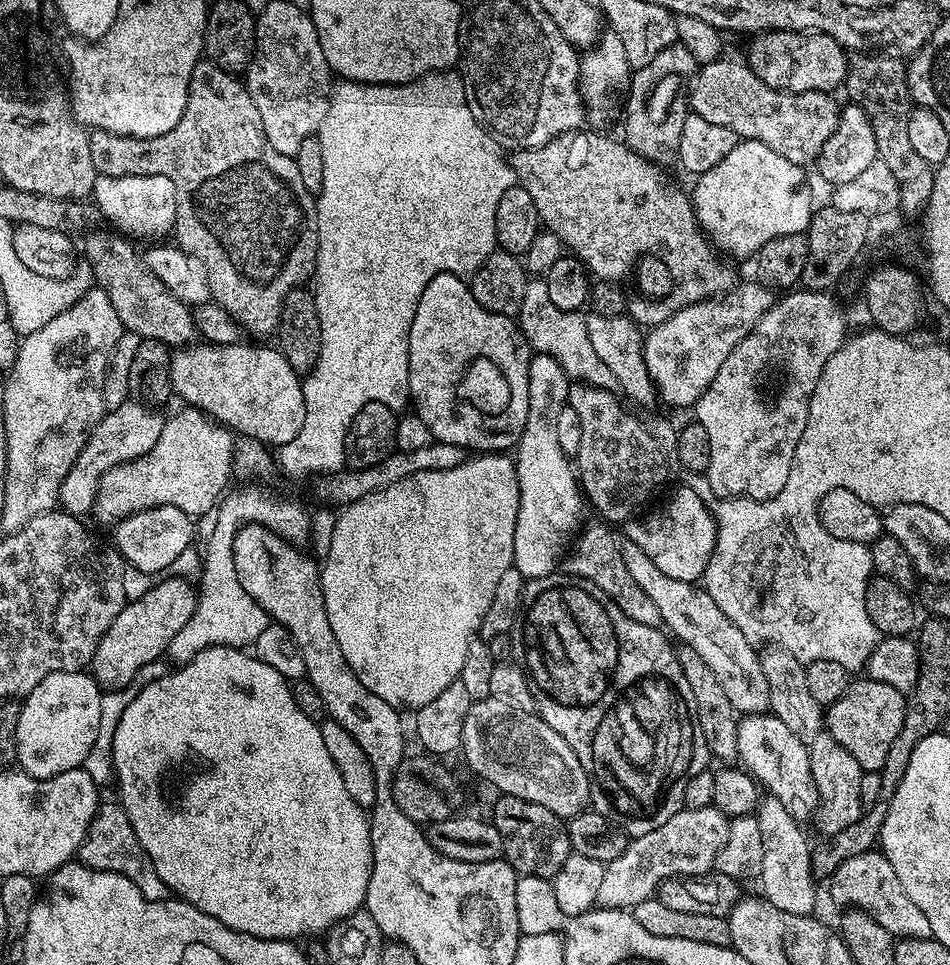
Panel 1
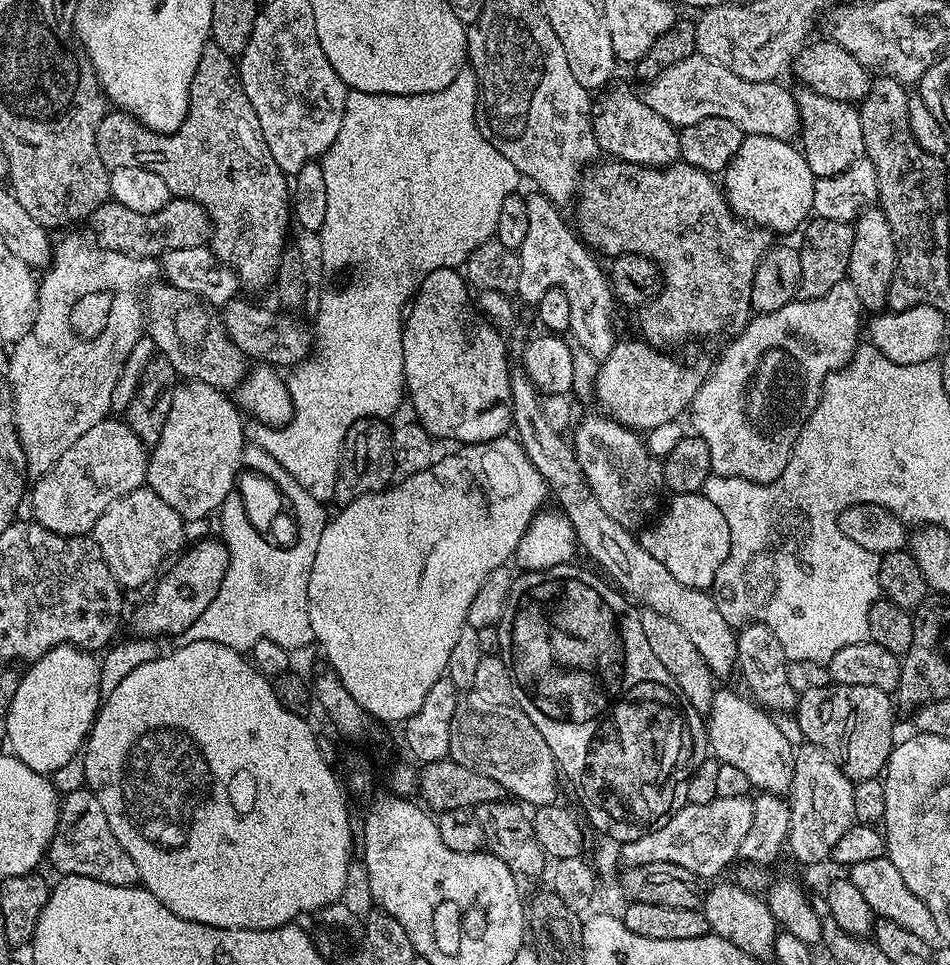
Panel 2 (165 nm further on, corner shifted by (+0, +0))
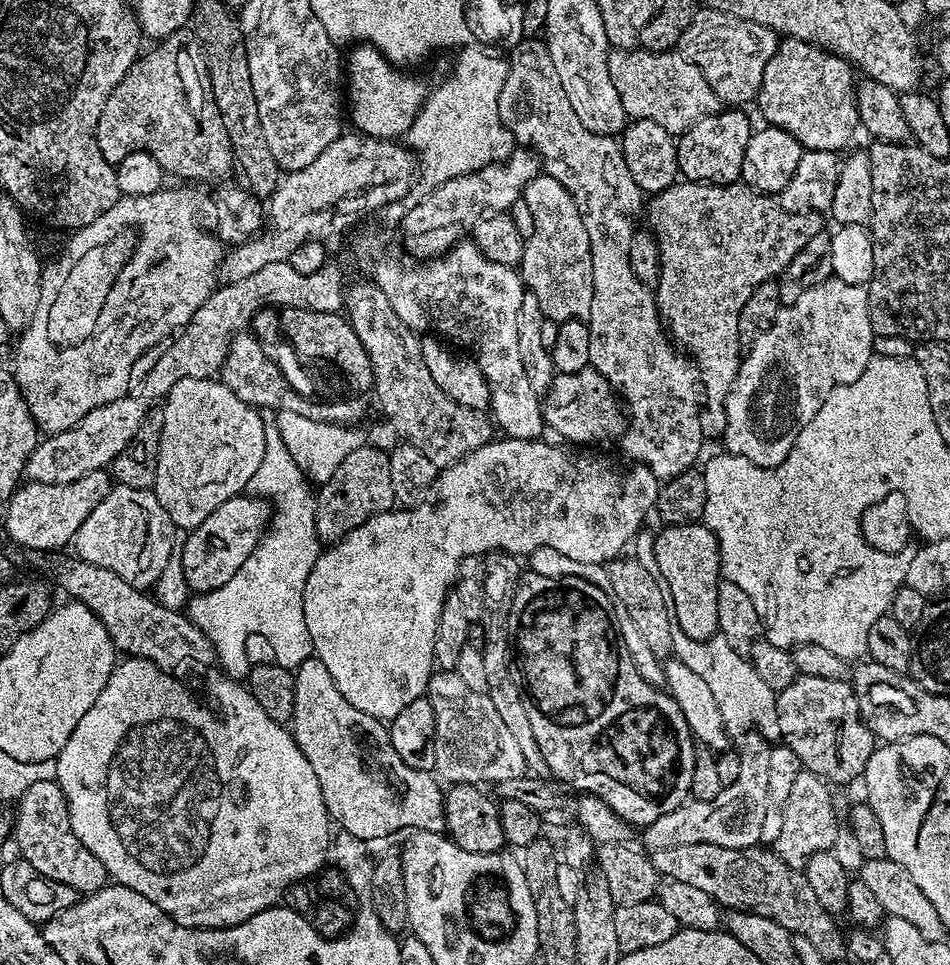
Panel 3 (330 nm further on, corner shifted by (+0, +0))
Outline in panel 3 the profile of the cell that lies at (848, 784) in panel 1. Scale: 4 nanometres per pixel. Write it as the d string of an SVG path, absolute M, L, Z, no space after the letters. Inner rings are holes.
M801 770L794 786L790 789L790 798L786 798L782 808L782 834L778 834L774 851L786 862L803 870L810 858L819 852L827 852L836 841L836 804L832 801L833 789L820 777L807 770Z

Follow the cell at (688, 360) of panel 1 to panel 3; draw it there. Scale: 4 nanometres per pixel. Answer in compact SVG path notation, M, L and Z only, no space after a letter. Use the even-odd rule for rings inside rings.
M590 366L574 374L557 374L543 397L542 413L545 425L551 431L553 428L561 441L576 446L588 446L591 440L604 440L607 436L619 437L626 427L626 416L614 389Z

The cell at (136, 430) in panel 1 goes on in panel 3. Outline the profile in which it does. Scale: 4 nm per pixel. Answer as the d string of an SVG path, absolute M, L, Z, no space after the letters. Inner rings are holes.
M107 471L91 472L69 484L25 483L12 493L4 512L4 528L16 546L21 549L42 548L60 550L71 545L76 532L90 518L90 510L106 498L114 486L114 481Z

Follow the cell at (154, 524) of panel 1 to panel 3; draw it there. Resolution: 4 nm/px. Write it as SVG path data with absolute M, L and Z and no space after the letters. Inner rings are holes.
M116 484L90 510L90 518L82 522L76 532L74 552L94 566L114 571L132 586L148 590L155 585L170 558L173 531L172 519L162 510L155 491Z

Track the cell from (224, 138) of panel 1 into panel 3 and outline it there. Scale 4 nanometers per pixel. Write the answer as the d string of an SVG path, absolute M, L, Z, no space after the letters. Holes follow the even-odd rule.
M185 26L179 28L174 34L163 37L157 44L160 44L157 48L152 48L149 52L147 49L143 55L133 62L126 74L126 78L122 78L122 82L118 82L118 86L114 86L110 98L106 98L106 106L102 106L102 118L98 118L98 130L96 131L96 141L98 142L98 150L102 150L102 158L106 158L106 162L110 162L115 166L122 162L122 158L126 158L126 154L148 152L154 158L154 162L158 162L158 166L162 166L164 173L169 177L177 176L180 179L177 181L192 182L188 180L226 179L232 170L234 172L232 146L230 138L227 137L226 129L222 124L222 118L220 115L214 114L211 86L208 83L208 73L205 72L207 62L199 38L192 32L191 27Z

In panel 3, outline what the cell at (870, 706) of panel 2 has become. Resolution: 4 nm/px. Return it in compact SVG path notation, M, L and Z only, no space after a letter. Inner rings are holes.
M797 675L786 690L776 693L776 709L780 740L798 754L807 771L832 786L863 777L866 762L878 741L860 713L860 703L848 680Z

